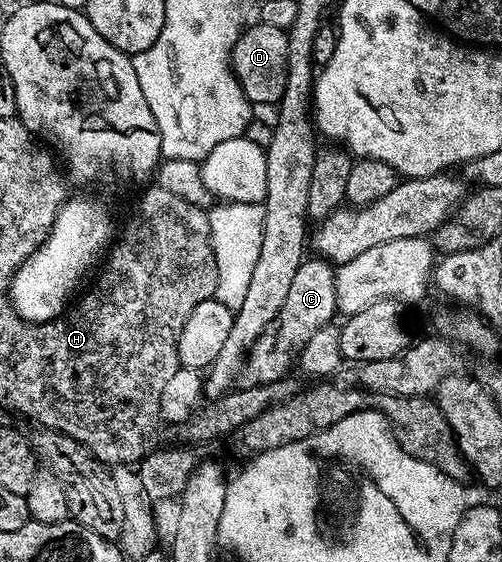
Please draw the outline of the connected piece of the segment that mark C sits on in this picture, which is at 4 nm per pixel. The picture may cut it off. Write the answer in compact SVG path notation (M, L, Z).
M321 257L303 258L300 269L296 269L296 278L292 281L290 292L284 301L280 313L276 313L276 317L272 321L272 325L268 325L268 329L264 329L264 333L260 335L256 341L256 345L252 348L246 361L244 368L245 382L251 387L263 387L272 381L280 381L287 378L291 374L290 366L293 368L298 362L298 356L302 354L304 345L308 345L308 341L312 338L312 333L316 333L318 329L324 329L331 326L335 322L334 315L339 314L336 305L336 281L334 280L335 268L327 263Z

